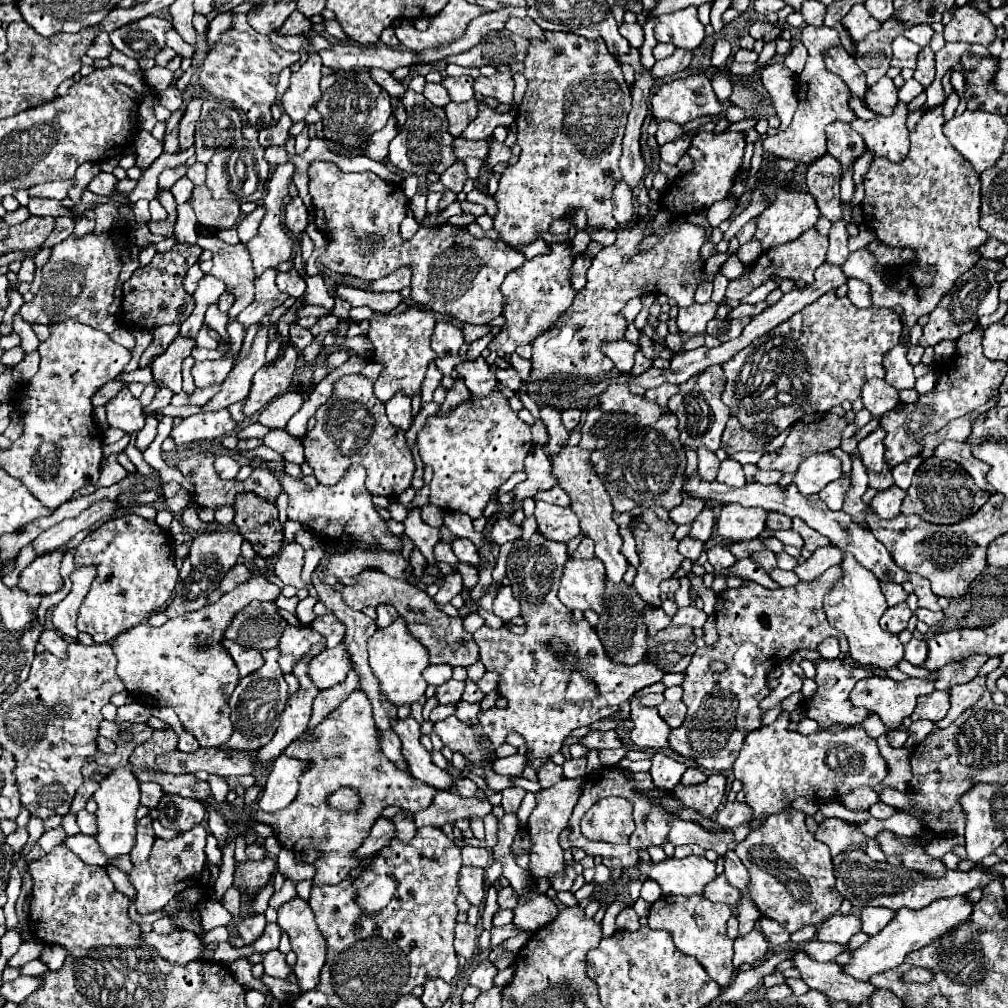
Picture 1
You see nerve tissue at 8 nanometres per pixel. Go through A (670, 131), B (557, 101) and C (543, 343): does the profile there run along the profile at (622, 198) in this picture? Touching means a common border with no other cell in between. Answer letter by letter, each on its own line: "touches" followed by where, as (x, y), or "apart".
A: apart
B: touches (612, 203)
C: touches (627, 223)

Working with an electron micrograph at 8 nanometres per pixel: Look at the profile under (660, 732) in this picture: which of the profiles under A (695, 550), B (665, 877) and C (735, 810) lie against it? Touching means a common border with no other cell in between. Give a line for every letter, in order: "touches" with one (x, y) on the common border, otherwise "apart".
A: apart
B: apart
C: apart

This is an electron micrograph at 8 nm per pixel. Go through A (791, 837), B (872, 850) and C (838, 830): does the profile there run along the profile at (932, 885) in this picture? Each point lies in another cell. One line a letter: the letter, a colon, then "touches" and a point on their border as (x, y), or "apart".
A: touches (834, 879)
B: touches (872, 857)
C: touches (847, 848)

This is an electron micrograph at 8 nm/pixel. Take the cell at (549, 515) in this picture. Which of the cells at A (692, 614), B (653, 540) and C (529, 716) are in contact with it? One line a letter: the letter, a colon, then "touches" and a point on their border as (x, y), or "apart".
A: apart
B: apart
C: touches (549, 539)

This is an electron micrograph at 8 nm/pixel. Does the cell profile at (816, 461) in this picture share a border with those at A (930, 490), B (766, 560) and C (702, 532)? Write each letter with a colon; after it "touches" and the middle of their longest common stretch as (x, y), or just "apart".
A: apart
B: apart
C: apart

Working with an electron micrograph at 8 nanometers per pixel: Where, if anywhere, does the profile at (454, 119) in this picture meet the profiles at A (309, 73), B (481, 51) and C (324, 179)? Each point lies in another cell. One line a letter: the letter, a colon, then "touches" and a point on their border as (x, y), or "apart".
A: apart
B: apart
C: apart

